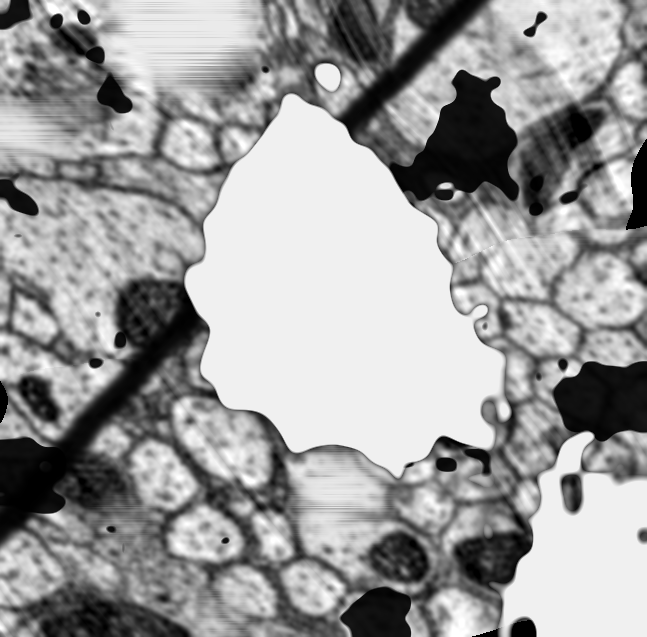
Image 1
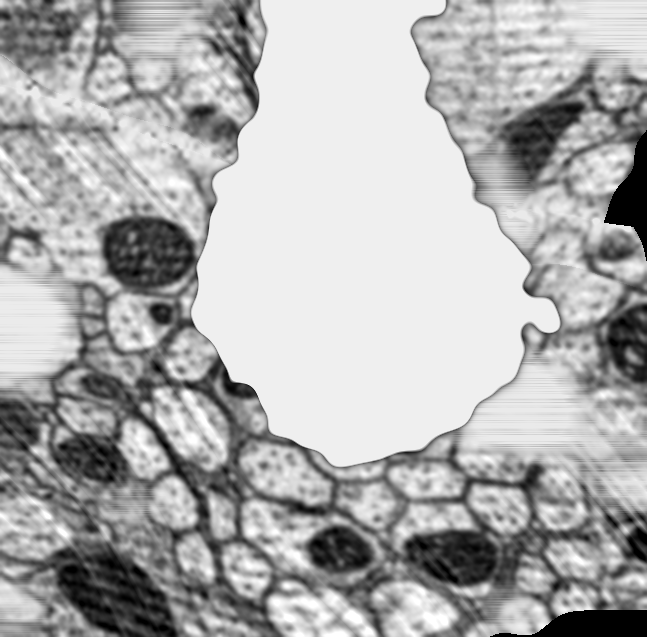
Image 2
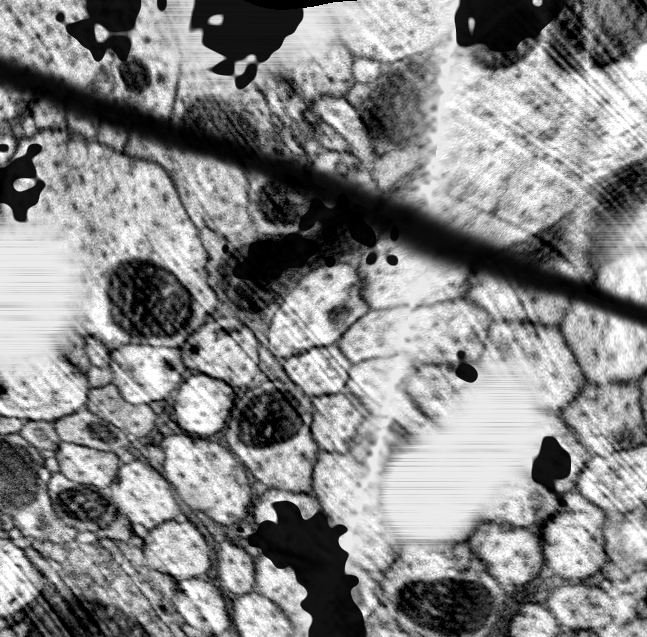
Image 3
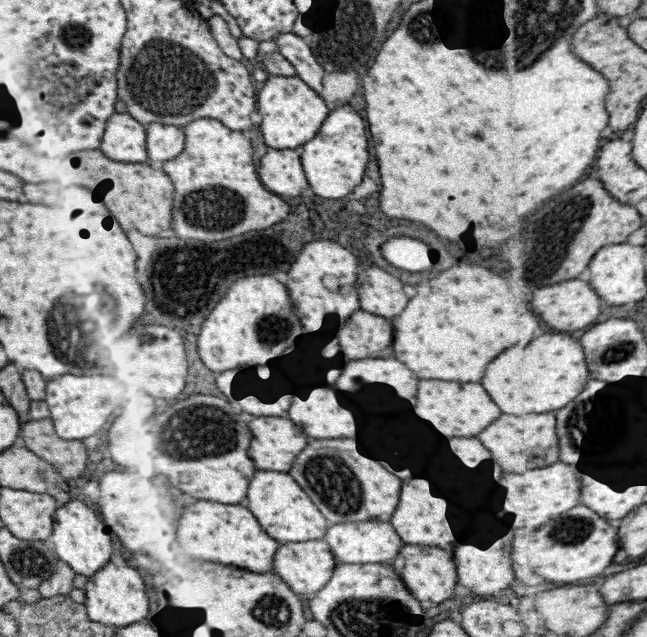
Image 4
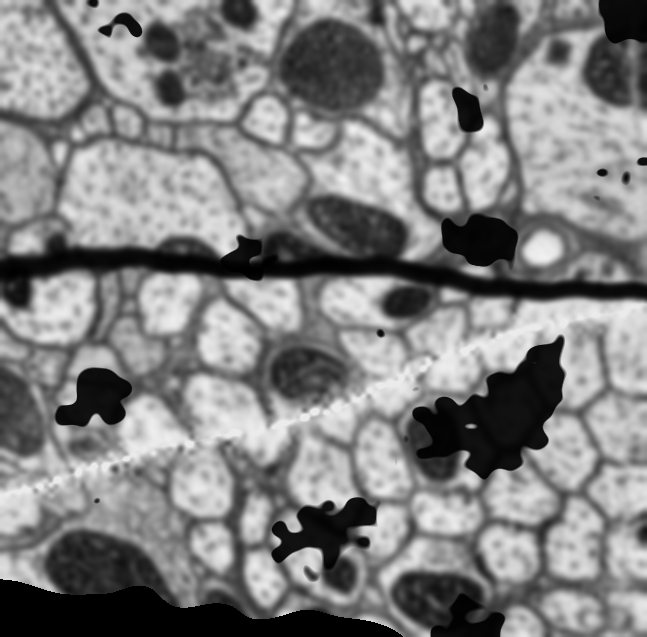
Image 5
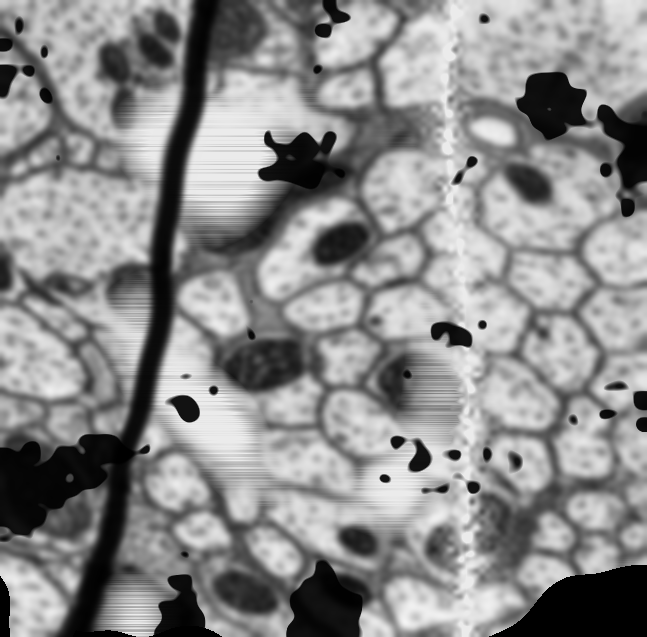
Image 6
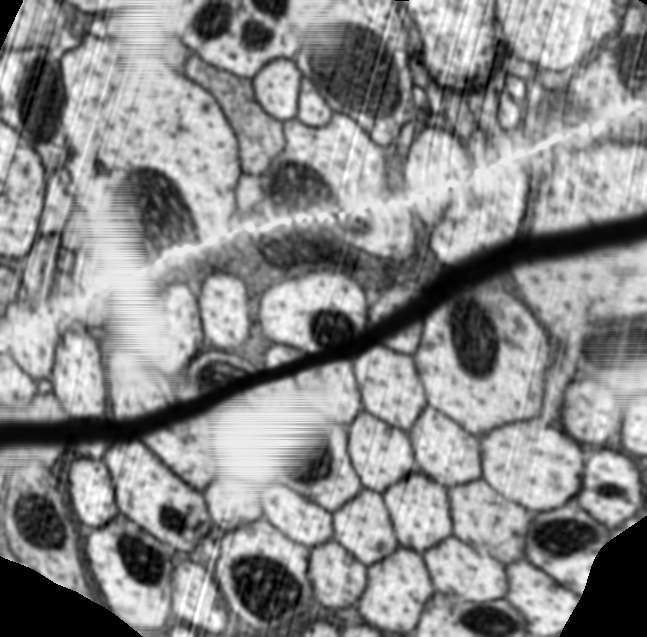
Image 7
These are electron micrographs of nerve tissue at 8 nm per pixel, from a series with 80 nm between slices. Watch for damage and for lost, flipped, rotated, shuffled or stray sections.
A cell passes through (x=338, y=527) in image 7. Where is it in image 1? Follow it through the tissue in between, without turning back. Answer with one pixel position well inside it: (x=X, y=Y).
(x=545, y=445)

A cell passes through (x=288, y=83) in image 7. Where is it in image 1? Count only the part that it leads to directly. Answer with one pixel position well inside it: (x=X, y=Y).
(x=191, y=145)

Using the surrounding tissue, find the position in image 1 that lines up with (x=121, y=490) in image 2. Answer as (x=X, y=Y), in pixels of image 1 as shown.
(x=121, y=517)

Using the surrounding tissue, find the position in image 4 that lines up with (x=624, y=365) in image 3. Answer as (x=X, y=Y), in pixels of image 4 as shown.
(x=542, y=403)

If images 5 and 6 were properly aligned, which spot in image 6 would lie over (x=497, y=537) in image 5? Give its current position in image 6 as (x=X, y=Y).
(x=513, y=448)

